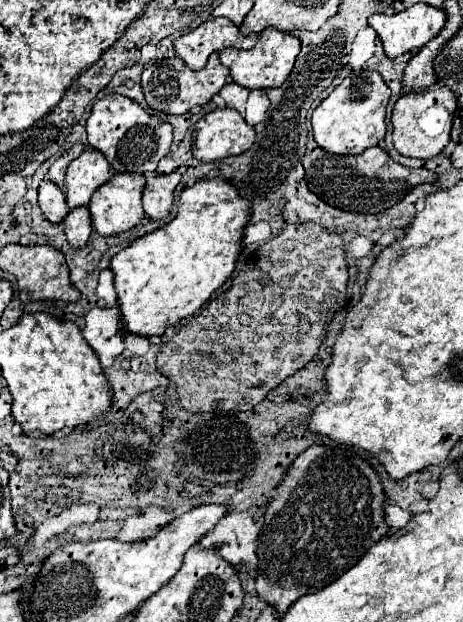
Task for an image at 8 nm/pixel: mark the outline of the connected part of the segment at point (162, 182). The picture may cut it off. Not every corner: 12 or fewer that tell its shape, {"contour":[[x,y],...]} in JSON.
{"contour":[[182,174],[148,178],[142,206],[146,216],[164,218]]}

